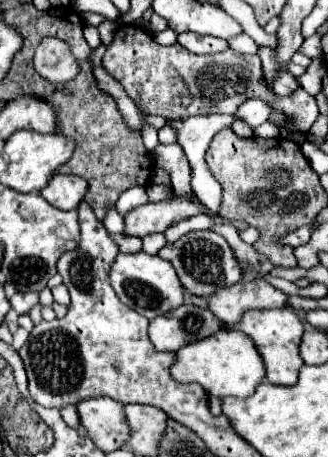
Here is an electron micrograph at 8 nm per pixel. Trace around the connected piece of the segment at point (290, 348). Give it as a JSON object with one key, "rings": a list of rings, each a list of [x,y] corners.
{"rings":[[[291,308],[285,310],[249,310],[245,312],[243,320],[235,330],[241,330],[249,334],[259,350],[259,354],[265,360],[265,372],[267,380],[271,384],[281,384],[281,386],[295,386],[299,370],[303,366],[301,354],[299,354],[299,344],[303,338],[303,322],[297,318],[297,314]]]}

